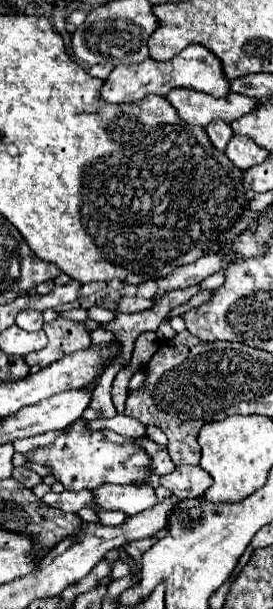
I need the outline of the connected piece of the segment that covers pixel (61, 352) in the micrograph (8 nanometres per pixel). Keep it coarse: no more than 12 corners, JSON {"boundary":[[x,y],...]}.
{"boundary":[[68,318],[44,324],[46,348],[24,358],[52,362],[90,346],[86,324]]}

